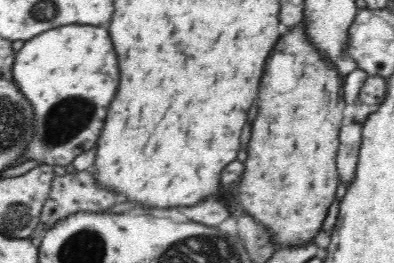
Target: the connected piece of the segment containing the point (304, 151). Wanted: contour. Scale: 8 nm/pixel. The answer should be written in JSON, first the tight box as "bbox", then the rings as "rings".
{"bbox":[238,20,346,246],"rings":[[[303,20],[287,28],[268,56],[258,90],[258,116],[248,144],[246,170],[238,186],[238,202],[260,224],[270,228],[280,246],[306,244],[322,231],[322,222],[336,197],[339,186],[337,154],[344,118],[346,77],[316,49],[305,31]]]}

